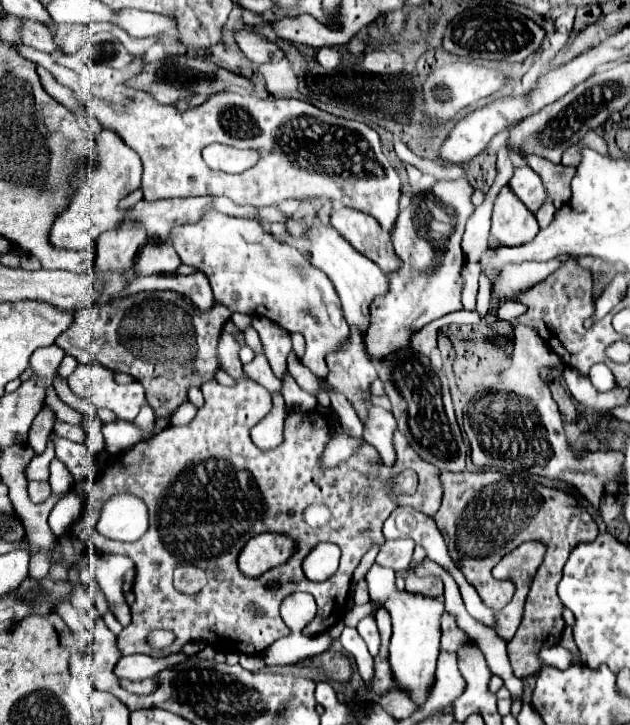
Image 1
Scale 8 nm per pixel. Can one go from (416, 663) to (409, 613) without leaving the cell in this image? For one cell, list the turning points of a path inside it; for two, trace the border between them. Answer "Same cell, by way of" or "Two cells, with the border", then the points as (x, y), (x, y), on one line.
Same cell, by way of (413, 638)

